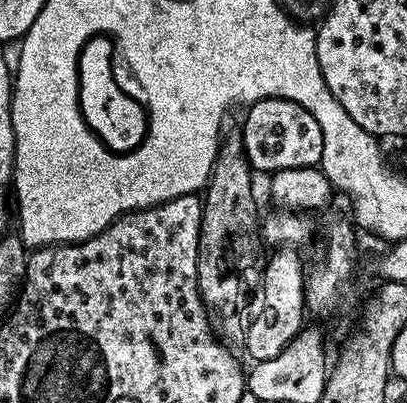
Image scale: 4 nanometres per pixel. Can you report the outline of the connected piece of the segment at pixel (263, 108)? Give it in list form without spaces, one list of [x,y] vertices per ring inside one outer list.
[[[259,99],[246,110],[241,151],[256,172],[319,167],[323,156],[323,138],[321,125],[313,121],[313,113],[288,99]]]

